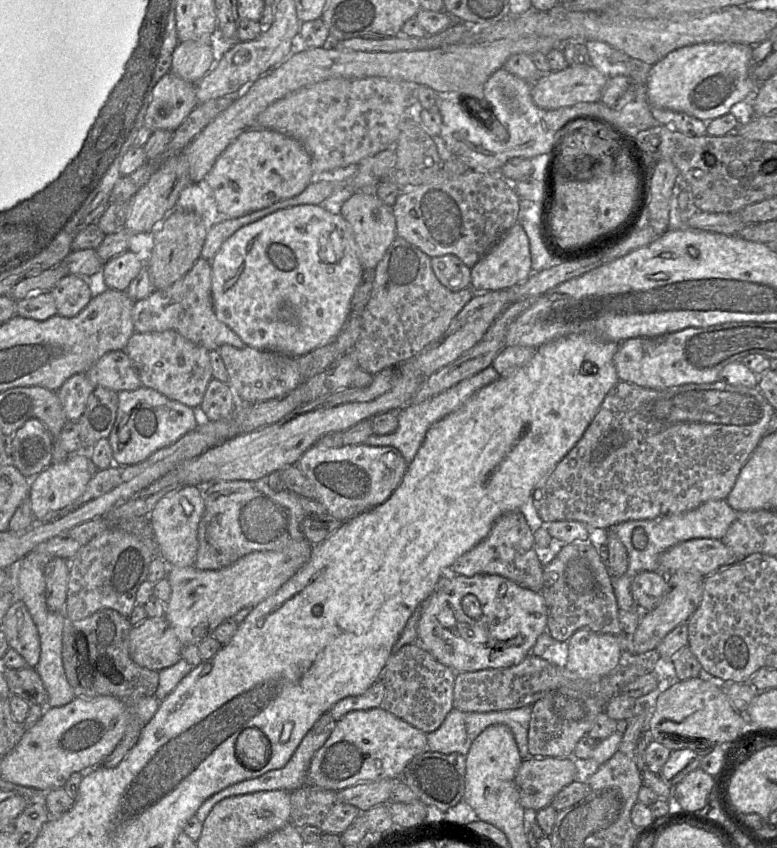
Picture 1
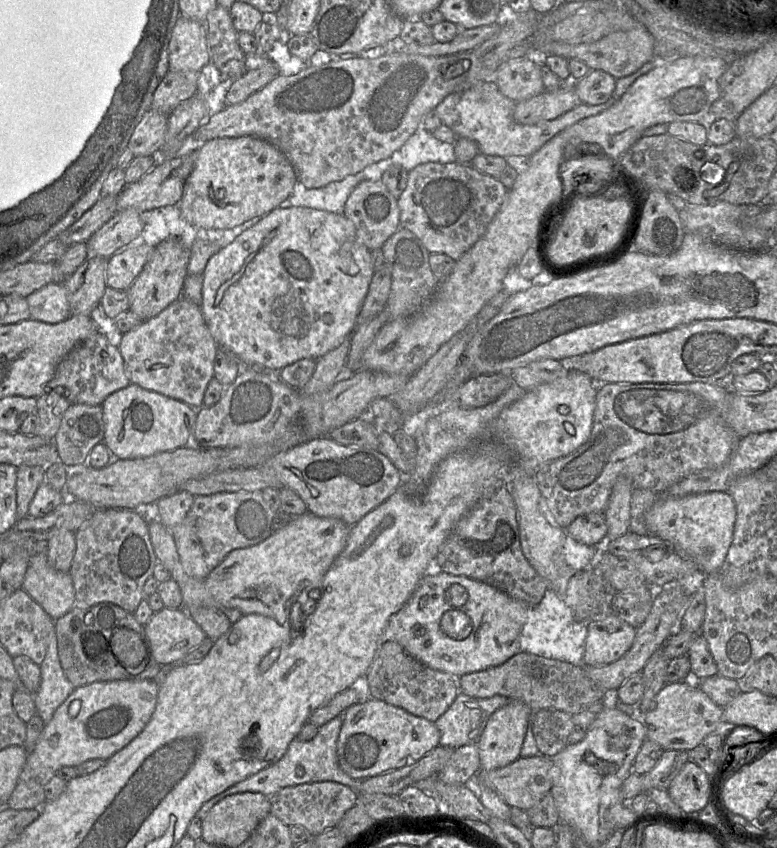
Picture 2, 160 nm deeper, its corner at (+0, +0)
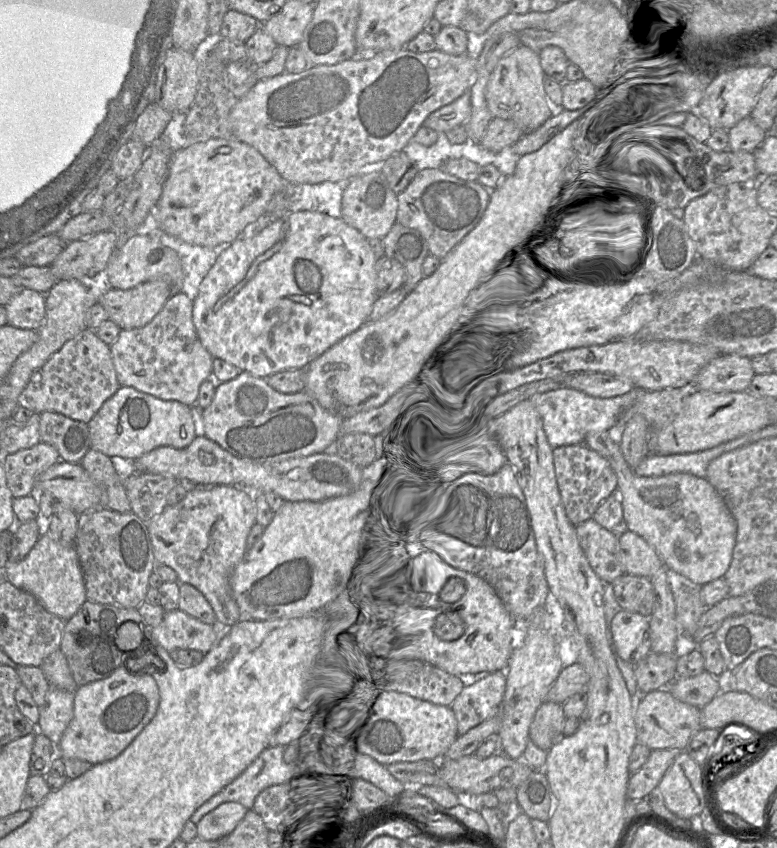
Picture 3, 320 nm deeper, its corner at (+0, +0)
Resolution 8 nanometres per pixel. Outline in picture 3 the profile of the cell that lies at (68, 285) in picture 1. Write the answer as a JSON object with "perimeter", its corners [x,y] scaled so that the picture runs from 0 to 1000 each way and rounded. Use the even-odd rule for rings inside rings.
{"perimeter":[[[31,340],[8,363],[10,383],[37,389],[50,389],[58,379],[59,347]]]}

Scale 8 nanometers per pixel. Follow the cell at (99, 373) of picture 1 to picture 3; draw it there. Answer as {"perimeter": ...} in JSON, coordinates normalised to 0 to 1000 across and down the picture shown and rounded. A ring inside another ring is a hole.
{"perimeter":[[[109,388],[42,440],[24,467],[24,478],[46,488],[67,485],[113,500],[154,456],[143,408],[126,397],[124,389]]]}

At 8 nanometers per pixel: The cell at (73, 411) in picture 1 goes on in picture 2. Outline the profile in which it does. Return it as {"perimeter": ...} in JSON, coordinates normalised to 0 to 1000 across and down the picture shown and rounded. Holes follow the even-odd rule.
{"perimeter":[[[73,456],[58,461],[46,471],[49,500],[44,513],[68,519],[79,501],[82,487],[93,476],[88,469],[88,461],[81,456]]]}

